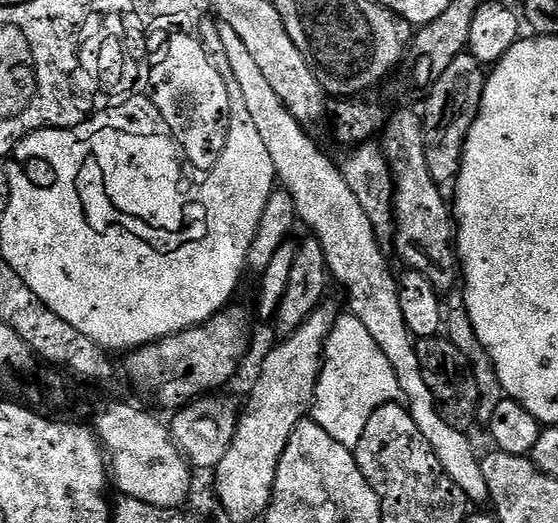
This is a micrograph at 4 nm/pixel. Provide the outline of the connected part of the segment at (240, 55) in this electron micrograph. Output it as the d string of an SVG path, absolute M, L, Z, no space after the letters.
M219 23L218 29L221 49L225 49L225 66L237 80L237 89L241 89L241 97L261 132L265 149L269 149L276 180L282 190L293 197L298 222L302 226L304 223L311 230L308 232L321 245L330 278L347 287L350 314L358 317L361 325L369 329L369 337L373 337L381 353L389 357L389 365L393 365L393 373L397 373L402 398L407 398L405 406L411 412L413 421L417 421L417 429L421 429L425 441L433 445L437 461L441 461L445 473L449 473L451 480L459 486L461 493L465 493L468 501L472 504L486 504L489 500L489 485L485 485L485 473L481 473L480 456L475 456L475 447L467 440L470 438L464 432L453 429L453 425L443 420L433 393L429 393L429 385L425 385L425 377L421 377L421 361L417 361L415 352L416 340L409 333L405 317L401 314L396 272L391 272L387 264L388 256L373 233L373 225L369 225L369 217L365 217L365 209L361 209L361 201L357 201L353 189L349 189L337 163L329 159L307 136L308 128L299 123L293 113L285 109L281 97L273 93L269 81L253 62L253 56L241 42L241 37L237 37L233 25Z

